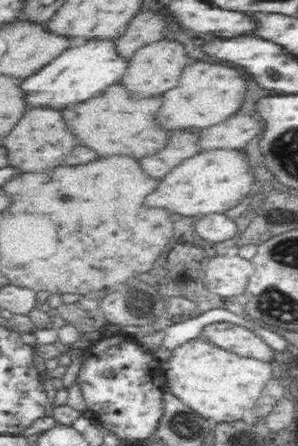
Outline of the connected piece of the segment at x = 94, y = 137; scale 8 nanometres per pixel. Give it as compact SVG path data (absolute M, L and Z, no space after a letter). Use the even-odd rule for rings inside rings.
M110 86L82 102L74 108L65 108L62 112L63 122L68 130L76 136L78 142L92 148L99 158L108 156L130 156L130 158L144 158L158 150L168 138L166 132L158 130L152 122L156 108L160 106L160 98L146 98L146 100L130 100L120 96L120 86Z

